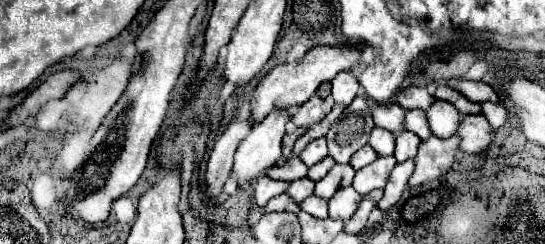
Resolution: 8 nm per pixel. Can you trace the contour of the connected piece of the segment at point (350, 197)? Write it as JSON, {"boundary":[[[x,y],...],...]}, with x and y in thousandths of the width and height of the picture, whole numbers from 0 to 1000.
{"boundary":[[[648,766],[622,775],[607,816],[604,816],[604,889],[607,898],[640,898],[655,848],[659,848],[662,799]]]}

